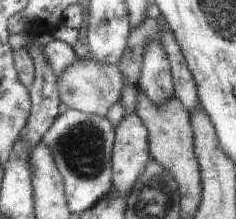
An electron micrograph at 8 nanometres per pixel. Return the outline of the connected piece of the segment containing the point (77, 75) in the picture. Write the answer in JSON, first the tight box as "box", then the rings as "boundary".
{"box":[60,58,127,118],"boundary":[[[93,58],[80,60],[78,64],[69,68],[60,79],[62,101],[67,105],[67,109],[76,109],[77,111],[107,118],[111,108],[119,100],[122,100],[126,82],[127,78],[119,65],[97,63]]]}

